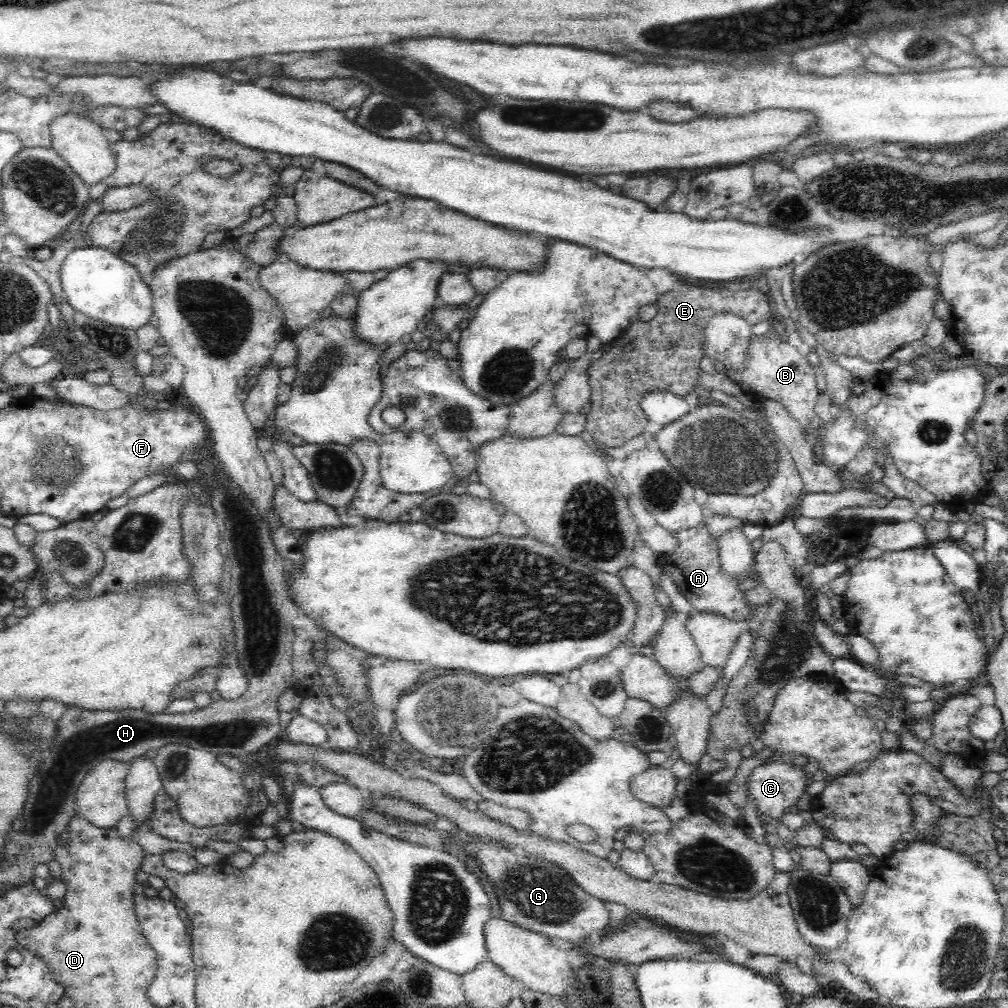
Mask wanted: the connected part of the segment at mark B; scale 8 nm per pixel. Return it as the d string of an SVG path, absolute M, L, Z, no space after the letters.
M775 333L752 337L748 352L749 361L745 369L739 373L726 371L726 376L742 390L753 390L763 398L781 402L789 415L806 431L816 414L814 405L819 395L814 379L815 369L784 336Z

